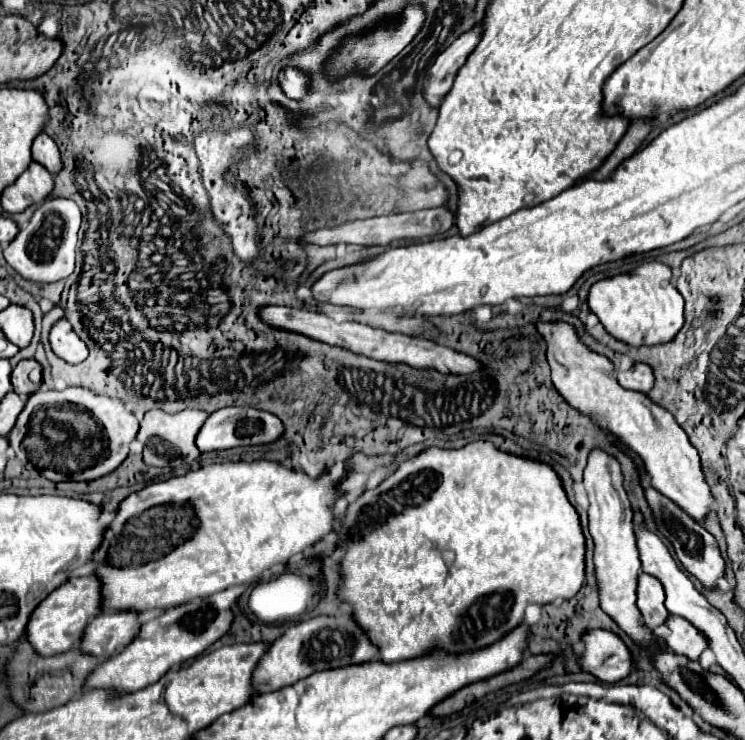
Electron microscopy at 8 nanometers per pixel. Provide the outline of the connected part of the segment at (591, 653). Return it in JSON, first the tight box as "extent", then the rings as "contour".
{"extent":[577,629,633,683],"contour":[[[593,629],[583,633],[581,641],[583,653],[577,659],[581,671],[591,673],[603,683],[617,683],[629,675],[633,659],[615,633]]]}

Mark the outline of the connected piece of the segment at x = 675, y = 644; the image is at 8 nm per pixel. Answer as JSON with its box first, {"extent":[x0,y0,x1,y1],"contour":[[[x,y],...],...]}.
{"extent":[665,617,707,659],"contour":[[[667,617],[665,625],[669,627],[669,635],[665,637],[667,647],[677,653],[677,655],[685,655],[689,659],[699,659],[701,651],[707,647],[705,637],[701,633],[697,633],[697,629],[693,629],[687,619],[681,617]]]}

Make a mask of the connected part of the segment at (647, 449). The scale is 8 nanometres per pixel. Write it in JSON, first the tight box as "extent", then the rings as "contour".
{"extent":[537,323,713,523],"contour":[[[537,323],[537,331],[547,343],[545,355],[551,367],[551,381],[559,395],[575,411],[587,415],[595,425],[615,433],[625,445],[629,445],[643,459],[653,487],[673,499],[693,519],[703,523],[713,503],[713,495],[705,483],[697,449],[689,443],[687,433],[677,425],[673,415],[651,403],[645,393],[623,389],[615,379],[613,363],[585,347],[569,323]]]}

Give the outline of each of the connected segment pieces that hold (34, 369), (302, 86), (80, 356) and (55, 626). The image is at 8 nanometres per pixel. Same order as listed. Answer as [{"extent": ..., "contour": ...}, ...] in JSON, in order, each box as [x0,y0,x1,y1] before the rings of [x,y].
[{"extent":[11,359,41,395],"contour":[[[35,359],[19,361],[11,373],[11,383],[17,395],[31,395],[41,387],[41,365]]]},{"extent":[277,67,311,101],"contour":[[[295,67],[281,69],[277,73],[277,81],[279,81],[279,87],[283,89],[283,93],[293,101],[301,101],[307,95],[307,89],[311,85],[311,77]]]},{"extent":[49,317,87,365],"contour":[[[61,317],[53,325],[49,333],[49,343],[51,343],[53,353],[67,363],[75,365],[87,359],[87,345],[77,337],[77,333],[73,331],[71,323],[65,317]]]},{"extent":[25,575,101,655],"contour":[[[87,575],[63,583],[51,595],[47,595],[31,613],[29,623],[25,627],[27,641],[33,645],[37,655],[57,655],[77,649],[85,625],[89,623],[91,617],[101,613],[99,603],[101,603],[101,587],[95,575]]]}]

